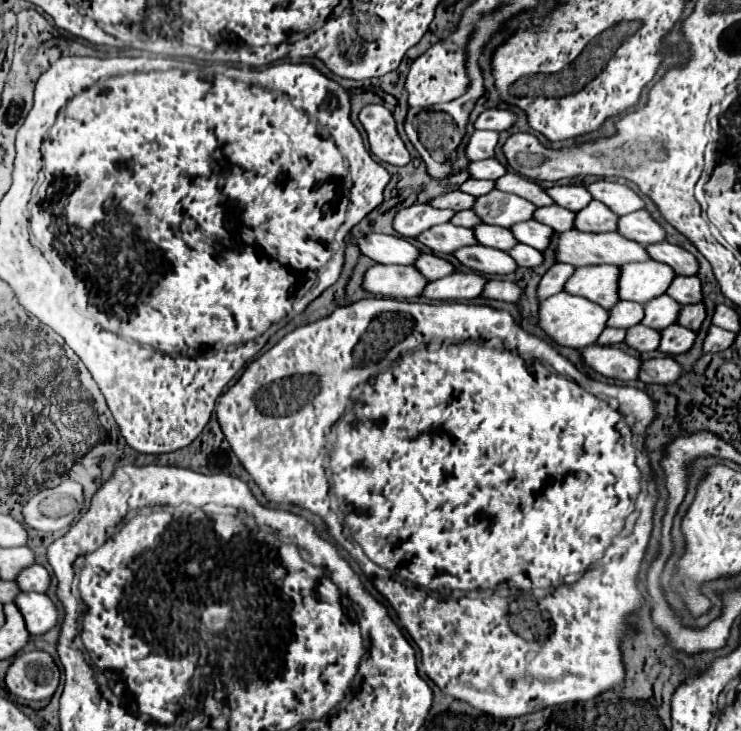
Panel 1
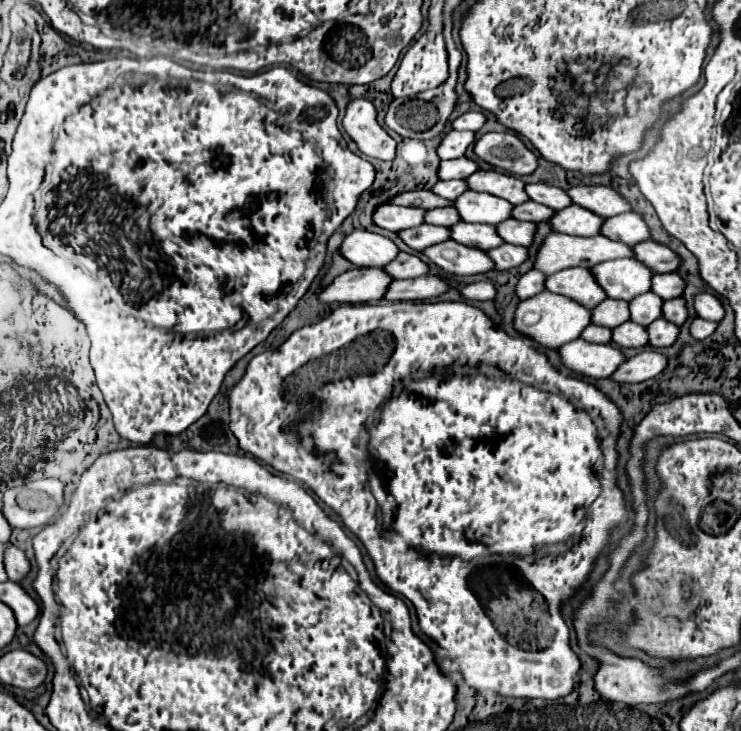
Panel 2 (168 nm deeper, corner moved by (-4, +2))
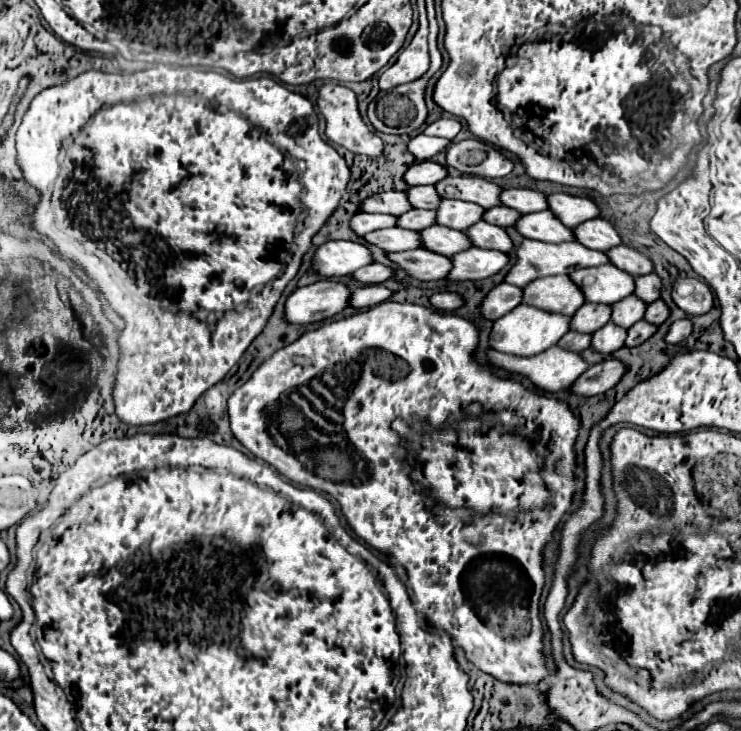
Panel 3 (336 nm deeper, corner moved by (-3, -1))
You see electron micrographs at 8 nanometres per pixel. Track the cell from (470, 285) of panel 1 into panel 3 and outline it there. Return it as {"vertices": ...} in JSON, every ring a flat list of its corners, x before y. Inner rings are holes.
{"vertices":[[367,284,367,286,361,286,357,288,353,294,351,294,351,308,371,308,371,306,377,306,385,300,389,300,393,296,393,290,385,288,385,286,379,286,379,284]]}

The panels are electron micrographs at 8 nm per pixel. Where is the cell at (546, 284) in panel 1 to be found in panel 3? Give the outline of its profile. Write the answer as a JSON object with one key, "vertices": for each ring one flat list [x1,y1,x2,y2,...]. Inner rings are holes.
{"vertices":[[501,282,487,294,487,298,481,304,481,312,485,318,497,320,505,316,505,312,511,312,515,306,519,306,521,298,523,298,523,288,513,286,509,282]]}

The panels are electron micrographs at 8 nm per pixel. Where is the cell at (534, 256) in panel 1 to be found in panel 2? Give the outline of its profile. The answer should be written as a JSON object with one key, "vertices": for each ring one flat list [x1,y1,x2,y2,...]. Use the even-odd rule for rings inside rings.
{"vertices":[[504,243,496,249,488,249,488,255,494,261,494,271,506,271,506,269,512,269,524,263,528,259,528,249]]}

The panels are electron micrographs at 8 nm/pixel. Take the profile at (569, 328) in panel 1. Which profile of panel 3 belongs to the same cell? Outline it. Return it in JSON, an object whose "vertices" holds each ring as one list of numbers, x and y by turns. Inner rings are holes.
{"vertices":[[519,304,503,318,495,320,491,332,491,346,499,352,507,352,515,356,535,356,537,352,545,352,547,348,555,346,569,330,571,330,571,316,547,312,529,304]]}

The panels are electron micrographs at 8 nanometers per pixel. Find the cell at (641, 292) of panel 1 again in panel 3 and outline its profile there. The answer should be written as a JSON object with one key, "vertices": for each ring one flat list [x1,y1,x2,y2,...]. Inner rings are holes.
{"vertices":[[615,264,579,268,569,276,575,280,575,284,579,284,587,302,615,304,623,300,623,296,631,296,635,292,635,278,615,268]]}

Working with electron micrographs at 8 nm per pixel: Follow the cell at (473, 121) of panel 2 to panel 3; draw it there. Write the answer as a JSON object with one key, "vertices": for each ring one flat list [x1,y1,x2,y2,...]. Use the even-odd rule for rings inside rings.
{"vertices":[[441,118,433,124,429,124,423,134,429,134,429,136,441,136,441,138,449,138,453,140,459,132,461,132,463,124,457,120,457,118]]}

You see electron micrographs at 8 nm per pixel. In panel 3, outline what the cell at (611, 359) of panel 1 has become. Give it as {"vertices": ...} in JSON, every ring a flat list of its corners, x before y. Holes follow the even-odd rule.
{"vertices":[[551,346,547,352,529,358,489,350,489,362,509,372,527,376,533,384,547,392,557,392,575,384,577,378,591,368,591,364,579,352,569,352,561,346]]}

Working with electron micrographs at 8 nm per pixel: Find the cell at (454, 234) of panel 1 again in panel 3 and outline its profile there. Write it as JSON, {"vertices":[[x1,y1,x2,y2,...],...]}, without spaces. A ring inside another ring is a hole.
{"vertices":[[397,226,379,230,379,232,369,232,365,240,387,252,403,252,403,250,415,250,423,246,419,232,397,228],[401,246,407,246,407,248,401,248]]}

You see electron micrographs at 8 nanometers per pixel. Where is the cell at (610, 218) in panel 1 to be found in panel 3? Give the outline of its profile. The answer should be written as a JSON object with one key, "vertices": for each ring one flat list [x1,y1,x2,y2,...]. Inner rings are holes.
{"vertices":[[551,210,535,212,535,214,525,214,523,220,519,220,517,230,531,240,543,240,543,242,569,242,575,240,573,228,565,226]]}

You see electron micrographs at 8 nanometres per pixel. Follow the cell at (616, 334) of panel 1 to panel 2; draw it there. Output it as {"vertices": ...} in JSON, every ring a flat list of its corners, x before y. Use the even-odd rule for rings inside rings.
{"vertices":[[588,325,588,329,584,329,584,333,580,335,580,339,588,341,588,343,610,343,610,339,612,339,612,331,610,331,608,327]]}

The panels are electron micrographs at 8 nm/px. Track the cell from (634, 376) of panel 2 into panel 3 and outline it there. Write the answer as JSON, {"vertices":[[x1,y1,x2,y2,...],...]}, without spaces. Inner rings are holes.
{"vertices":[[609,358,601,364,595,364,593,368,589,368,587,376,581,376,571,390,581,396,603,394,603,392,615,388,615,384,619,384,619,380,625,374,627,374,627,364,623,364,621,360]]}

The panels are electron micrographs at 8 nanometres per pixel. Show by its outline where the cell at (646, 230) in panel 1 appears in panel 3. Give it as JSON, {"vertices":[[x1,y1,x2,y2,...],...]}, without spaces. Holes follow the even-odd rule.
{"vertices":[[595,218,595,220,587,220,585,224,579,224,575,228,575,234,581,244,587,244,587,248,591,248,591,244,607,244,607,246,599,246,599,250,603,250,609,248,609,244,611,248,623,244,623,238,617,232,615,224,611,224,605,218]]}

